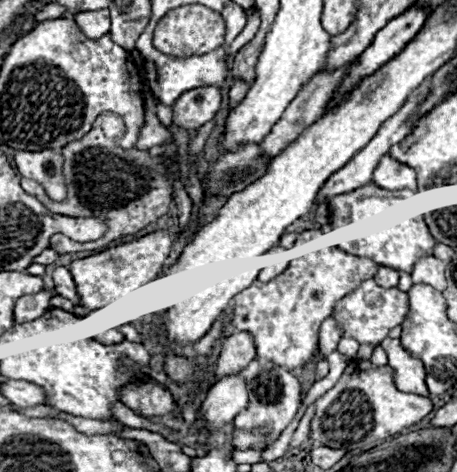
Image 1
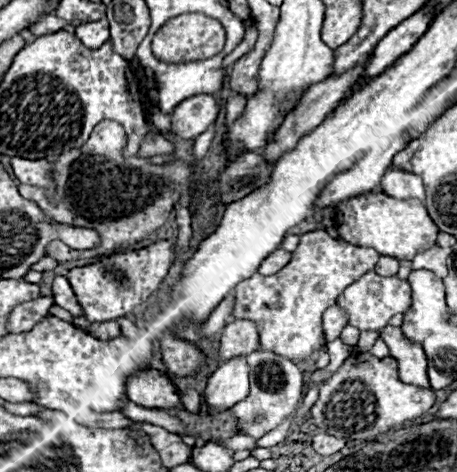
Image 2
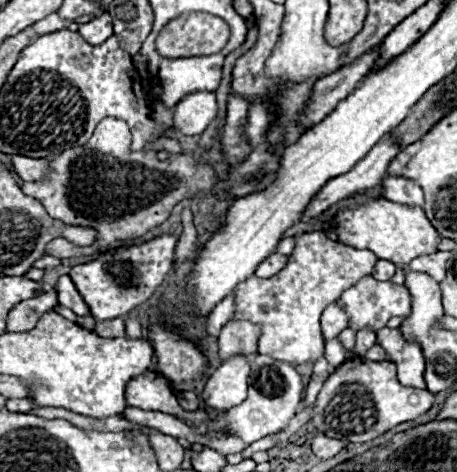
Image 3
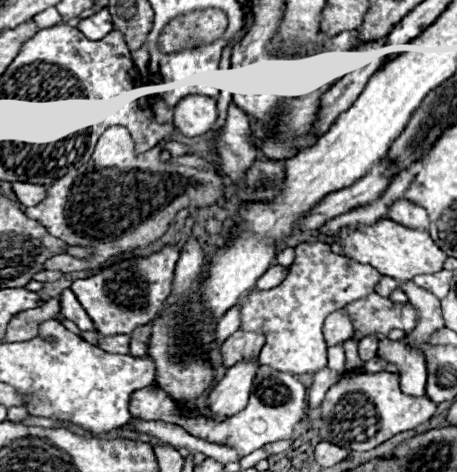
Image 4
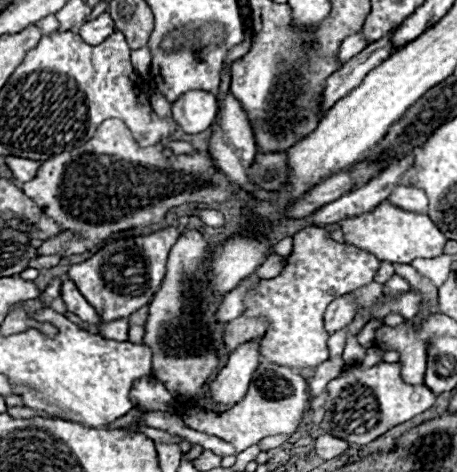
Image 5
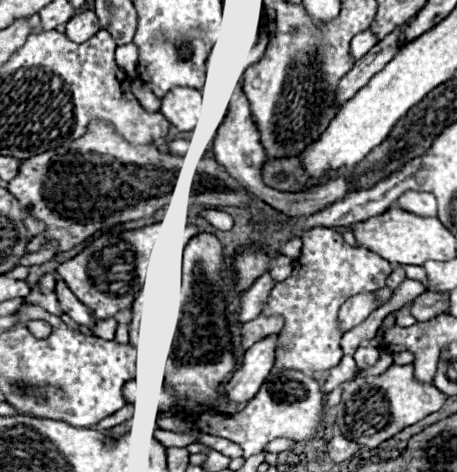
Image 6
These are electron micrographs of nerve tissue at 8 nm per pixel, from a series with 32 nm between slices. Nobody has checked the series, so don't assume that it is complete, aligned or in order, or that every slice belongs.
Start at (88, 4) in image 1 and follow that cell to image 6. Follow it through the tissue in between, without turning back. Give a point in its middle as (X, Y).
(60, 11)

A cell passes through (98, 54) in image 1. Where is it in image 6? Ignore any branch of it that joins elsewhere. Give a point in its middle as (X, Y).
(42, 98)

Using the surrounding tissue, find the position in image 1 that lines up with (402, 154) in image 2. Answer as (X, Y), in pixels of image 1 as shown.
(397, 149)

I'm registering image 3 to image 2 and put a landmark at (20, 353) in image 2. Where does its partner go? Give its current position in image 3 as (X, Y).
(23, 351)

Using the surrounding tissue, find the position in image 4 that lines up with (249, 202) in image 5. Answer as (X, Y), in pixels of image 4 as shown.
(250, 210)

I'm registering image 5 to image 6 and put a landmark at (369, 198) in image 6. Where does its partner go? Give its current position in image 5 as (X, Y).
(362, 197)

